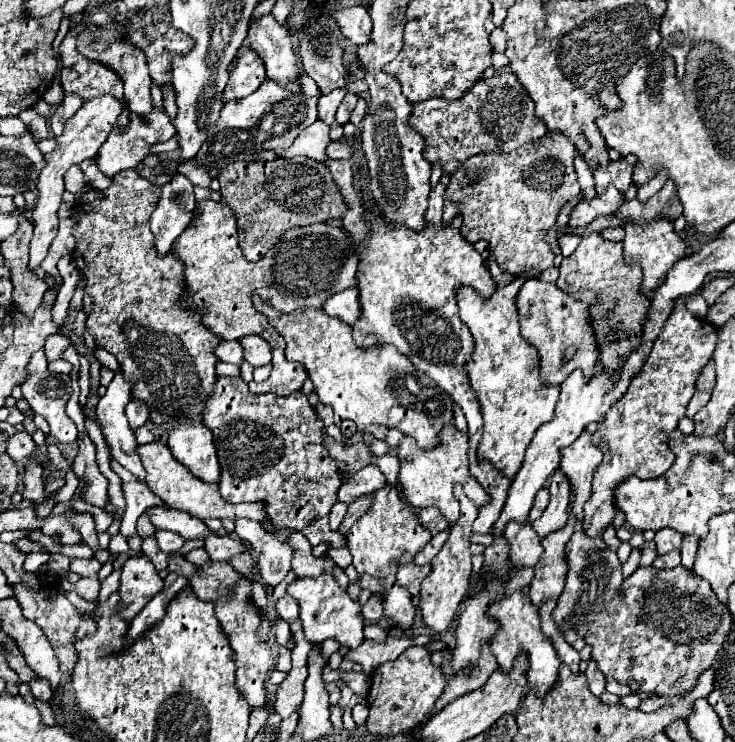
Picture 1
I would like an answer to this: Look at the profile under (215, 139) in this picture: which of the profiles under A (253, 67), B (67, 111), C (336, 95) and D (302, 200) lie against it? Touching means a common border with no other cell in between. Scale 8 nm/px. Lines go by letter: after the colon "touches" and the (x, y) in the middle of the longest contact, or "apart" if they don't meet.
A: touches (247, 94)
B: apart
C: touches (316, 107)
D: touches (235, 162)

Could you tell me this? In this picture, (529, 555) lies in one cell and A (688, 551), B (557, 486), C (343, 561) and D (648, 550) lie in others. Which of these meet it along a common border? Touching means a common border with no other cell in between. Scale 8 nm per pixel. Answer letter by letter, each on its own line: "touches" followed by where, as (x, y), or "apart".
A: apart
B: touches (535, 531)
C: apart
D: apart

